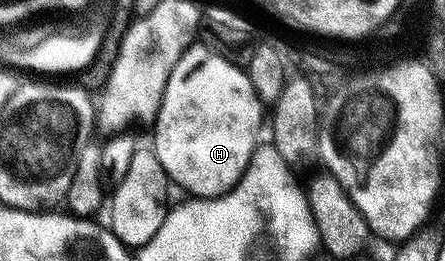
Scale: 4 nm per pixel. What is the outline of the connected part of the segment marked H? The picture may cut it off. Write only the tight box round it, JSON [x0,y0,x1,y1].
[154,45,262,197]

